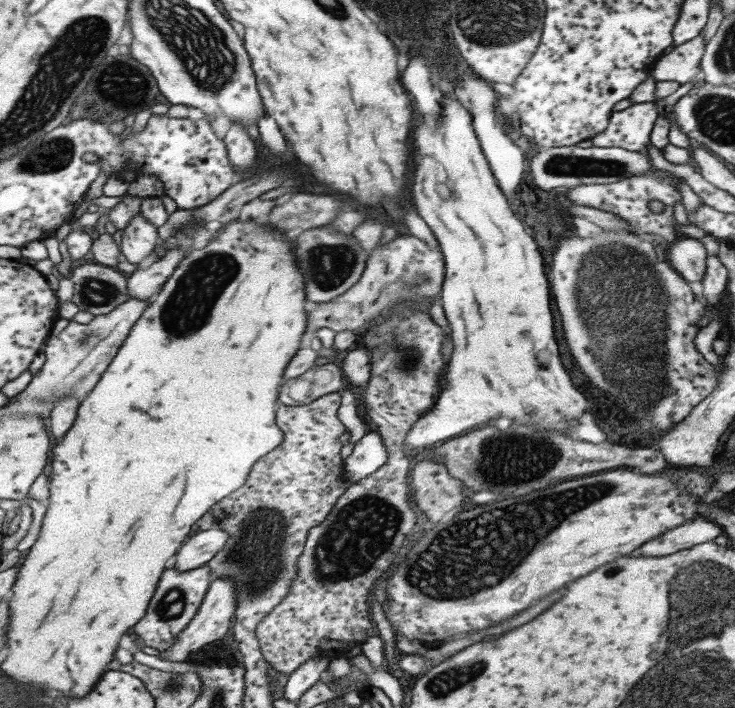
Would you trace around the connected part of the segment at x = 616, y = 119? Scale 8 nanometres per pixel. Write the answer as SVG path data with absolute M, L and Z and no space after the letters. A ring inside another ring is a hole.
M654 102L632 104L626 109L615 111L611 115L608 128L593 138L592 144L645 153L655 118L657 109Z

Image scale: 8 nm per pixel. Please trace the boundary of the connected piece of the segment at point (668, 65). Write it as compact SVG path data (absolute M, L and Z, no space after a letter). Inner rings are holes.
M703 35L673 47L655 62L651 76L657 81L673 81L683 84L693 78L701 80L699 61L704 51Z

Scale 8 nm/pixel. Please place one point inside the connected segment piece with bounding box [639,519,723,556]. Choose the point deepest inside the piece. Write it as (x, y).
(694, 532)

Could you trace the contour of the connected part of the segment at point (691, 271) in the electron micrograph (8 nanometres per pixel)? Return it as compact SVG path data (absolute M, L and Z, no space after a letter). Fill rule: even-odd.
M693 238L677 241L675 244L671 242L669 247L666 248L666 261L670 263L675 272L678 272L683 279L695 287L698 286L701 278L703 278L703 274L705 274L705 249L701 242Z

